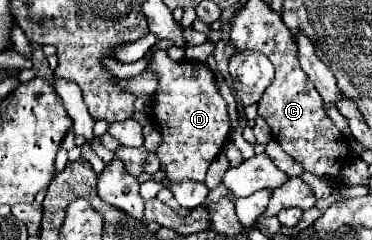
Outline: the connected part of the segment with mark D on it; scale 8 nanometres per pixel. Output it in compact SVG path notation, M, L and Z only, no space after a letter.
M152 47L144 57L148 57L148 69L158 77L158 89L150 101L150 115L162 135L162 143L156 149L160 171L174 183L184 179L202 183L210 163L224 149L230 135L228 105L216 87L216 77L206 63L192 59L174 61L166 49Z

